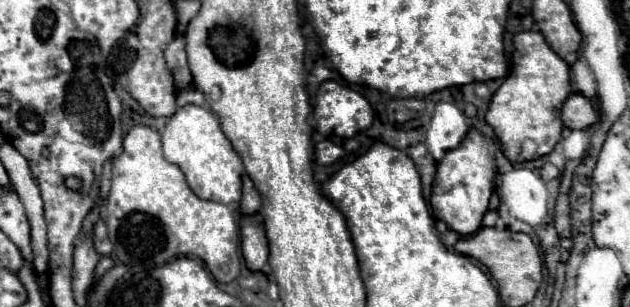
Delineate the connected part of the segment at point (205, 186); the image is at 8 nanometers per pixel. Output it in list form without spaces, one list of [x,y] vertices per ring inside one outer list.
[[[198,105],[180,107],[166,123],[166,129],[162,133],[162,147],[166,161],[180,167],[190,189],[200,199],[212,199],[226,205],[240,201],[240,177],[244,173],[244,165],[232,143],[222,133],[222,127],[212,111]]]

